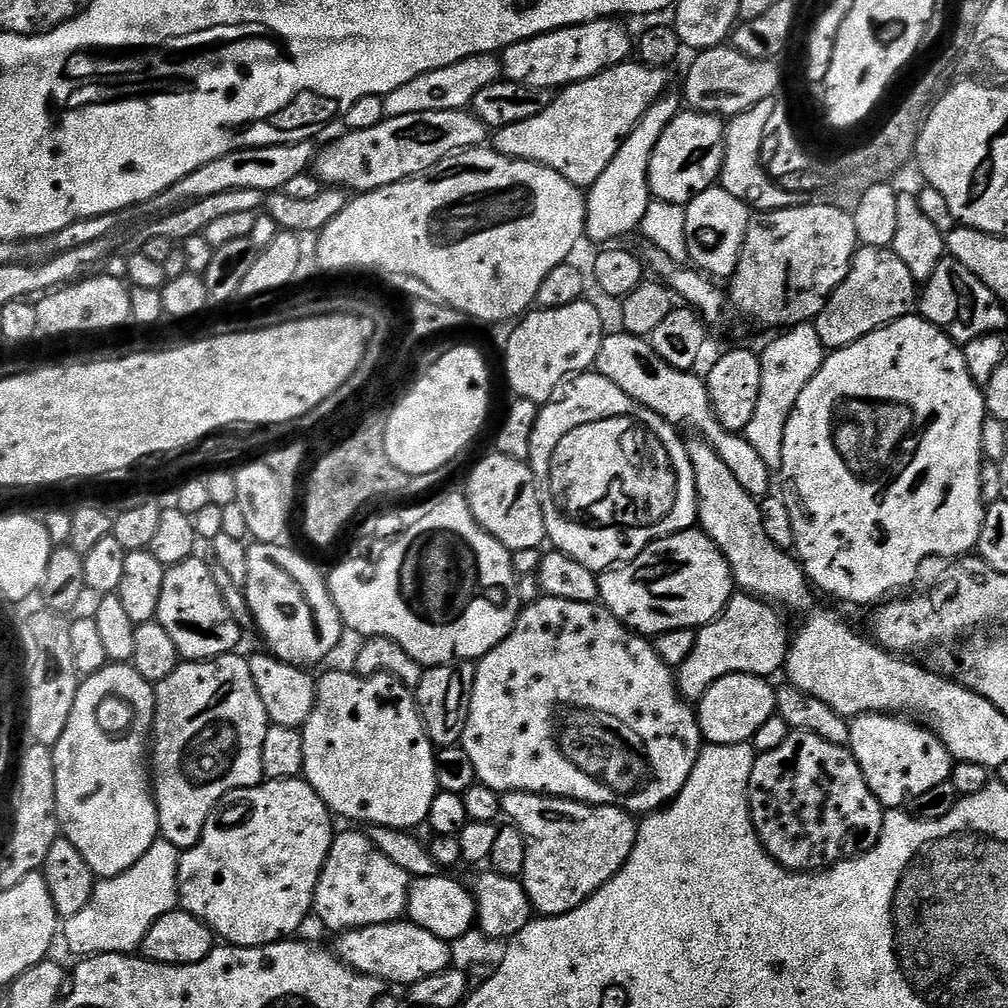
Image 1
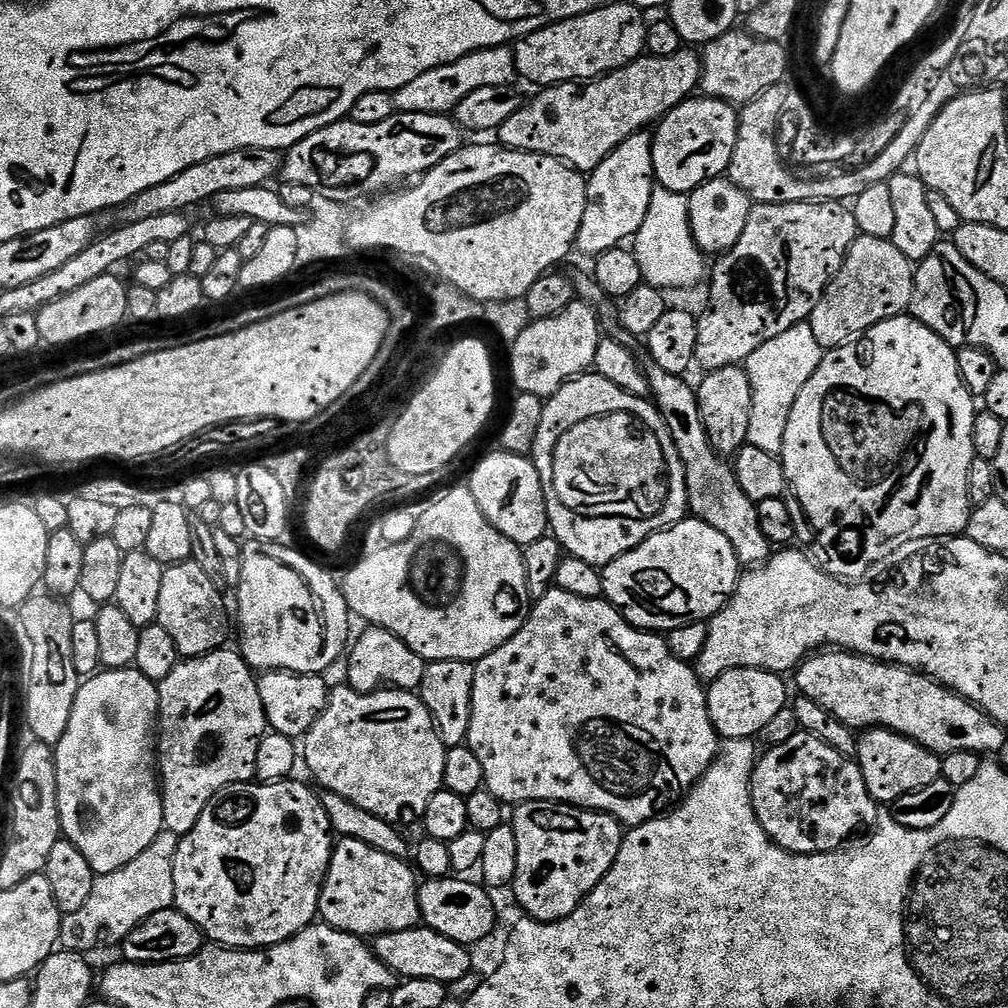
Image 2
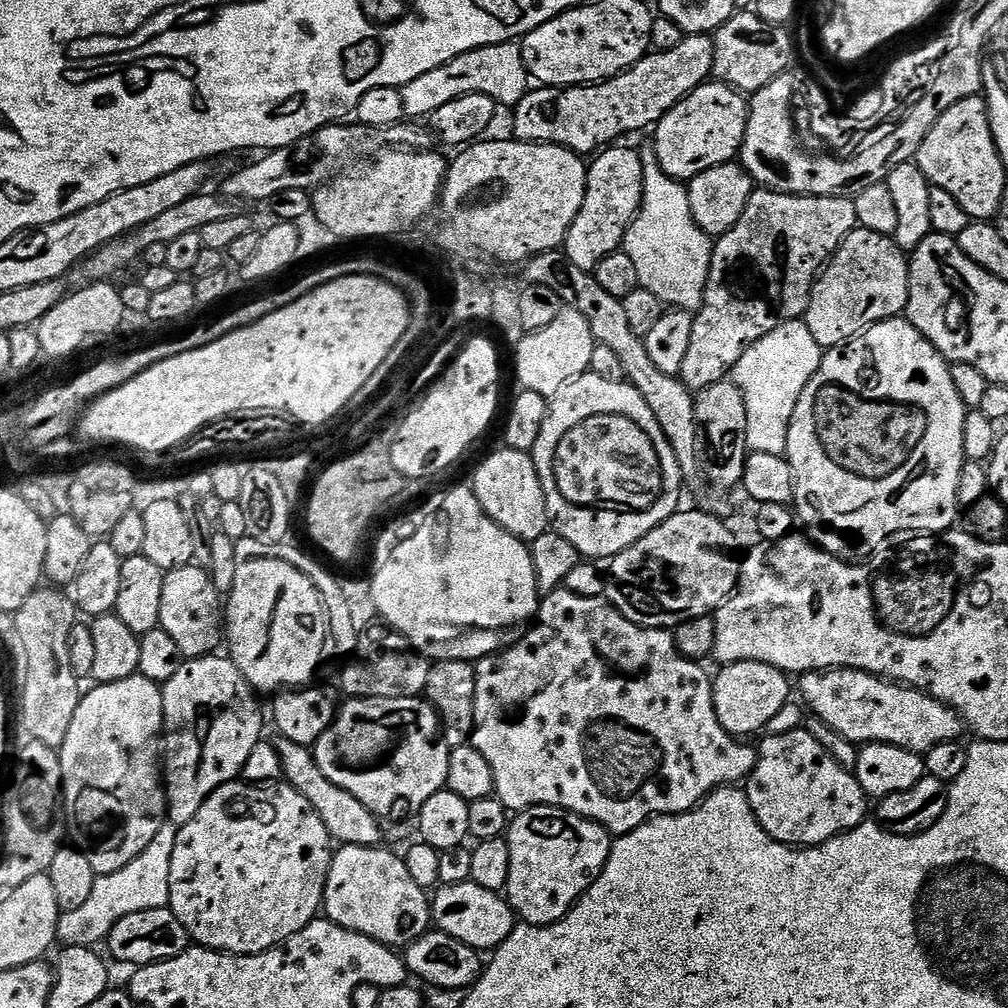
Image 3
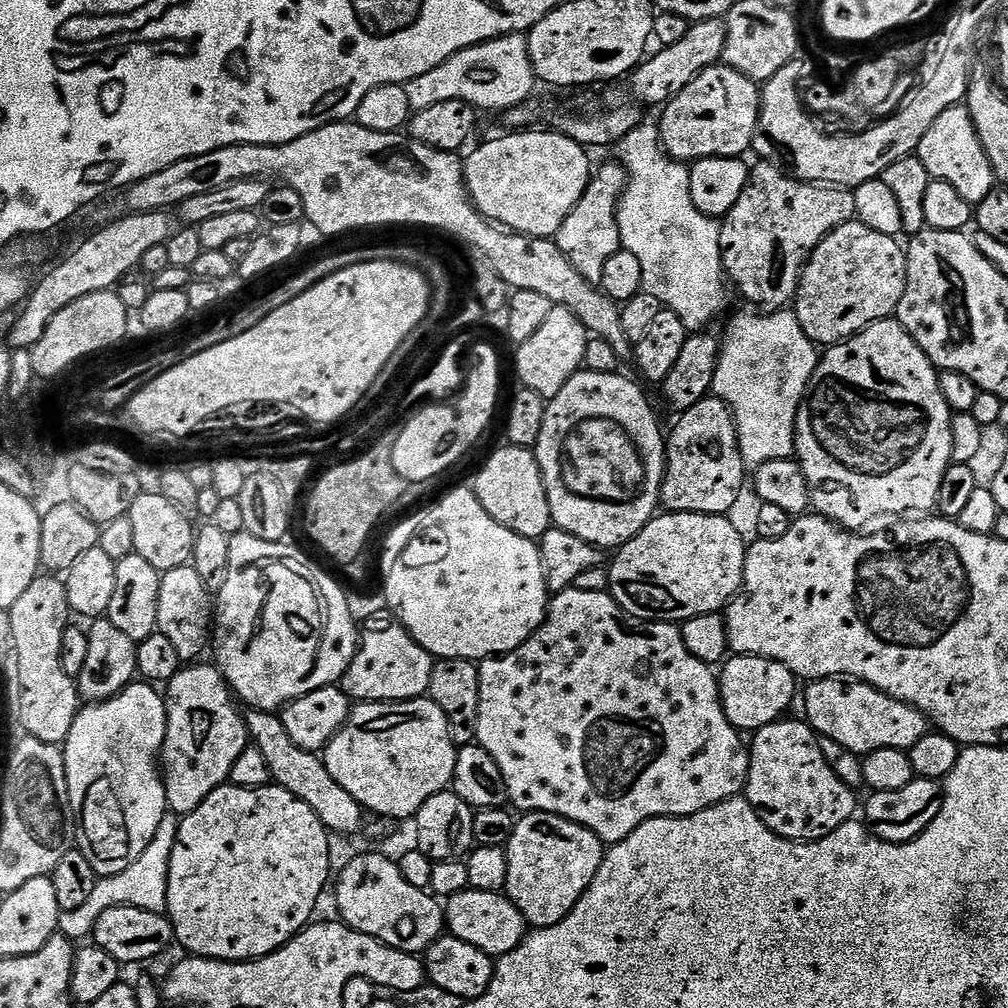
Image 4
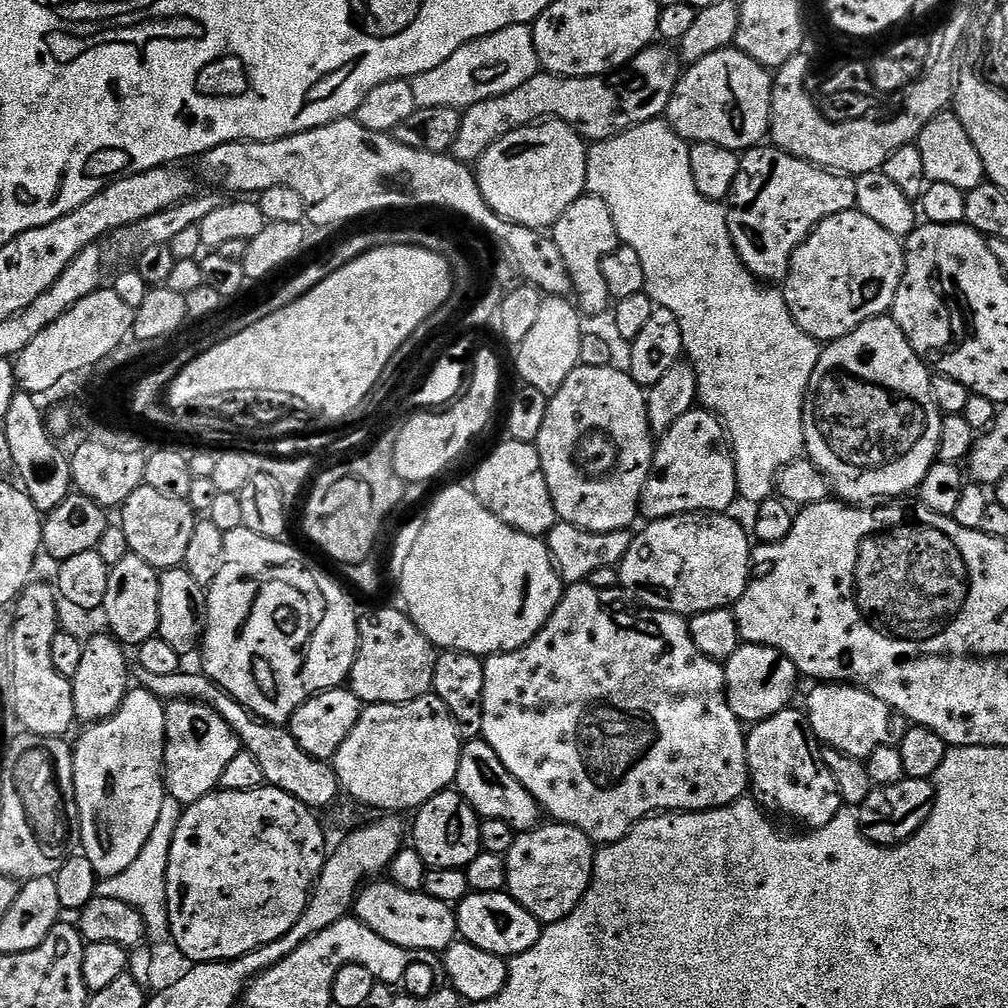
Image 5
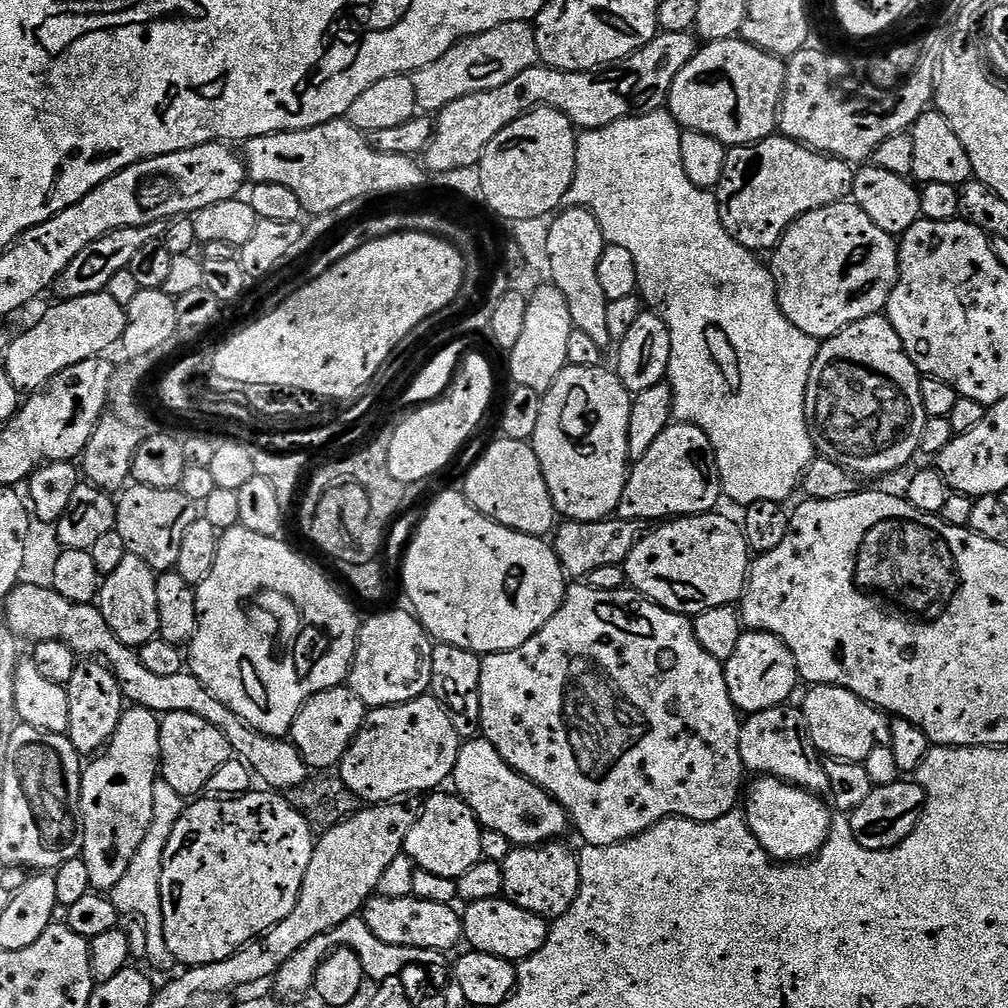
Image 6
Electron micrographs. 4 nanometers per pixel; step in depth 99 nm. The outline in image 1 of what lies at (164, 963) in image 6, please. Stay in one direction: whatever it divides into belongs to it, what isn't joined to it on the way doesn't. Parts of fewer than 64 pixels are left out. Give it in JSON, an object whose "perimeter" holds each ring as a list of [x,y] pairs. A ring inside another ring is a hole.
{"perimeter":[[[157,838],[126,870],[117,876],[101,879],[90,902],[78,910],[78,914],[67,917],[62,924],[62,944],[76,955],[76,958],[97,956],[103,952],[132,954],[139,949],[150,926],[162,918],[162,914],[173,911],[178,904],[178,866],[181,849],[166,839]]]}

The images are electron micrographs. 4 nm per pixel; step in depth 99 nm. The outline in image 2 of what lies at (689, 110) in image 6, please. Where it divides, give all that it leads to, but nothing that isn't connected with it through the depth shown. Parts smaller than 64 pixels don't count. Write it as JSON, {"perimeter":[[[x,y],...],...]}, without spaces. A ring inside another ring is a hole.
{"perimeter":[[[693,95],[665,114],[652,138],[655,183],[666,190],[691,194],[698,186],[725,175],[738,142],[737,109],[725,100]]]}

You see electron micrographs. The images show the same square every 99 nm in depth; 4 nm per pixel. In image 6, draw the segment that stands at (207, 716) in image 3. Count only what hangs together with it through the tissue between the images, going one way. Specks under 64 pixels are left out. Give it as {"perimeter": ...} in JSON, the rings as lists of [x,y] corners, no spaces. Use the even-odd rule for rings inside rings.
{"perimeter":[[[181,712],[163,713],[160,722],[159,775],[170,786],[174,786],[180,796],[199,797],[207,789],[210,778],[214,778],[214,770],[218,770],[218,766],[222,766],[227,760],[233,759],[233,756],[230,742],[226,742],[222,730],[214,730],[214,726],[206,722],[206,718]]]}

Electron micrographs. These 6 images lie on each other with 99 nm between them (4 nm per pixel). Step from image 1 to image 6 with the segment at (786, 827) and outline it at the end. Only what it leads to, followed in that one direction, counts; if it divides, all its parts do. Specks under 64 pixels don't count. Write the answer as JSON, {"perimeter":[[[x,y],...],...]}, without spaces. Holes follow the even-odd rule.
{"perimeter":[[[781,706],[753,712],[743,721],[740,730],[742,762],[749,773],[773,776],[796,784],[808,792],[828,792],[828,779],[824,769],[825,757],[817,750],[814,734],[810,734],[810,722],[799,707]]]}

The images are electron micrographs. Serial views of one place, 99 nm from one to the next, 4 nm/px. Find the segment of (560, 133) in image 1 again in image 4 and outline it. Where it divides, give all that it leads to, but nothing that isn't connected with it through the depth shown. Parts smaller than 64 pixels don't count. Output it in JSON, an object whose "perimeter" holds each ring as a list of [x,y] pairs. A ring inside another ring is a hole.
{"perimeter":[[[723,19],[698,20],[689,27],[686,38],[682,38],[682,42],[656,50],[660,52],[653,51],[630,76],[632,92],[641,100],[639,103],[663,106],[674,99],[686,86],[690,86],[690,82],[694,82],[694,78],[702,74],[702,70],[713,68],[715,64],[721,63],[726,50],[727,33],[728,26]]]}

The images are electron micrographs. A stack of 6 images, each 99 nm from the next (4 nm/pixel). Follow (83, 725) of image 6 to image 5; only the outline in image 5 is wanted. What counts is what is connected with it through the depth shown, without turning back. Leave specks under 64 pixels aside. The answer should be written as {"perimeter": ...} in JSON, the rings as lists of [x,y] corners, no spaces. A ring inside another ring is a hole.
{"perimeter":[[[103,634],[104,636],[87,637],[84,640],[84,649],[82,650],[82,662],[78,665],[78,674],[74,674],[72,679],[72,693],[74,694],[74,714],[77,721],[83,722],[85,725],[91,726],[102,720],[109,720],[117,710],[122,706],[125,696],[130,691],[130,683],[128,684],[128,660],[130,664],[130,656],[126,653],[125,645],[121,644],[115,636],[111,634]]]}

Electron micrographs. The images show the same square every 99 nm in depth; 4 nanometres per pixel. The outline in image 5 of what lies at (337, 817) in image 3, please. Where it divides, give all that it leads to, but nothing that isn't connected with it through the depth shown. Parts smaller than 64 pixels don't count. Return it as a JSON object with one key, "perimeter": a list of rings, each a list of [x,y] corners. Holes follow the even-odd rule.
{"perimeter":[[[181,670],[174,674],[146,674],[140,672],[139,683],[147,688],[153,696],[157,696],[161,702],[171,702],[174,700],[198,700],[201,704],[210,706],[234,730],[234,734],[241,742],[243,751],[254,754],[258,766],[262,766],[262,774],[265,781],[271,787],[282,790],[298,802],[302,802],[307,808],[313,810],[331,809],[337,803],[342,789],[340,780],[336,776],[335,767],[327,760],[315,760],[298,742],[292,737],[291,731],[287,727],[279,724],[268,724],[264,720],[259,720],[242,702],[238,702],[226,690],[222,690],[215,684],[209,676],[205,676],[203,671],[187,672]]]}

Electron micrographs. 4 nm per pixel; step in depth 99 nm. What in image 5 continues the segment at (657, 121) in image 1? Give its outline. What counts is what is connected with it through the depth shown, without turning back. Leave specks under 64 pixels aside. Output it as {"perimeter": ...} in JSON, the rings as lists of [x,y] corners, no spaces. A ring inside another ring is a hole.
{"perimeter":[[[591,194],[579,196],[570,202],[570,206],[566,206],[566,214],[562,214],[562,218],[558,218],[558,222],[552,225],[550,235],[568,271],[572,283],[571,295],[576,307],[585,317],[600,316],[604,311],[605,315],[609,311],[612,295],[610,290],[606,290],[606,282],[602,279],[602,262],[606,254],[621,245],[610,206],[606,206],[602,198]]]}

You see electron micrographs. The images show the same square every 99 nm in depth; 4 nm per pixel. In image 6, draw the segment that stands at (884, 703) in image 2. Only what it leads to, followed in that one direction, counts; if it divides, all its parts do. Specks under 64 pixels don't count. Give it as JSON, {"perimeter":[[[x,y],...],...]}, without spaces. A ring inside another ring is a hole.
{"perimeter":[[[818,684],[807,690],[808,697],[802,703],[802,710],[810,722],[810,734],[814,734],[816,748],[825,757],[863,762],[870,758],[870,754],[874,754],[876,748],[891,745],[892,726],[889,717],[881,709],[845,688]]]}

